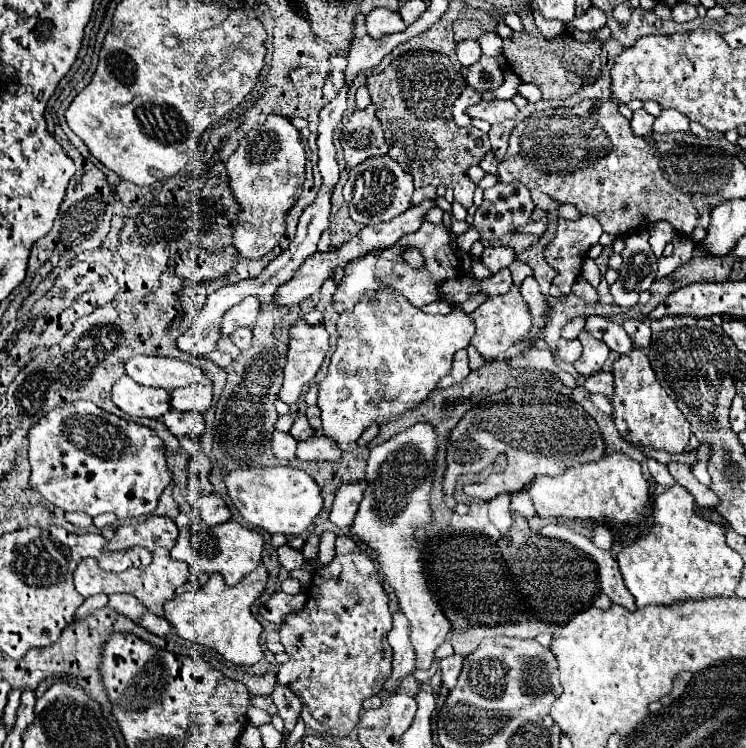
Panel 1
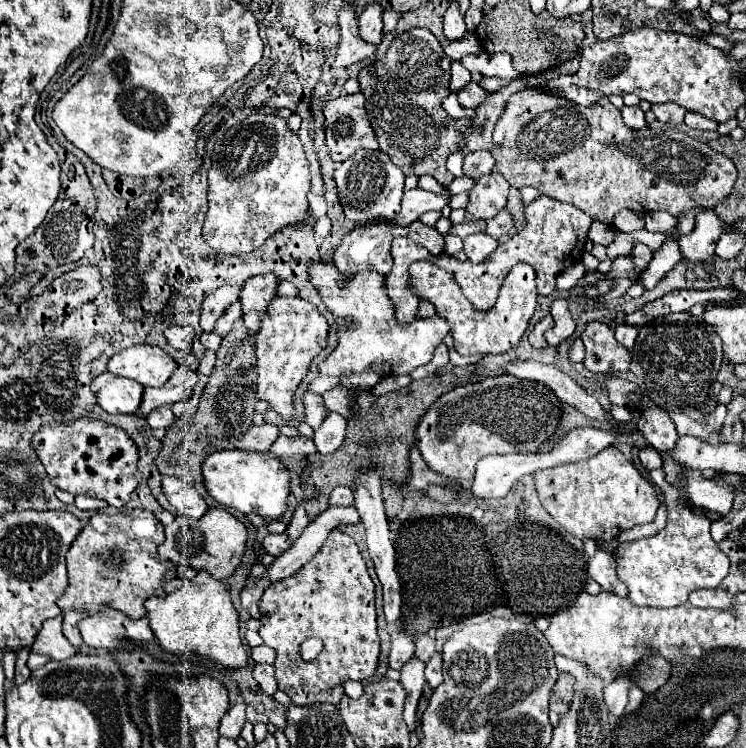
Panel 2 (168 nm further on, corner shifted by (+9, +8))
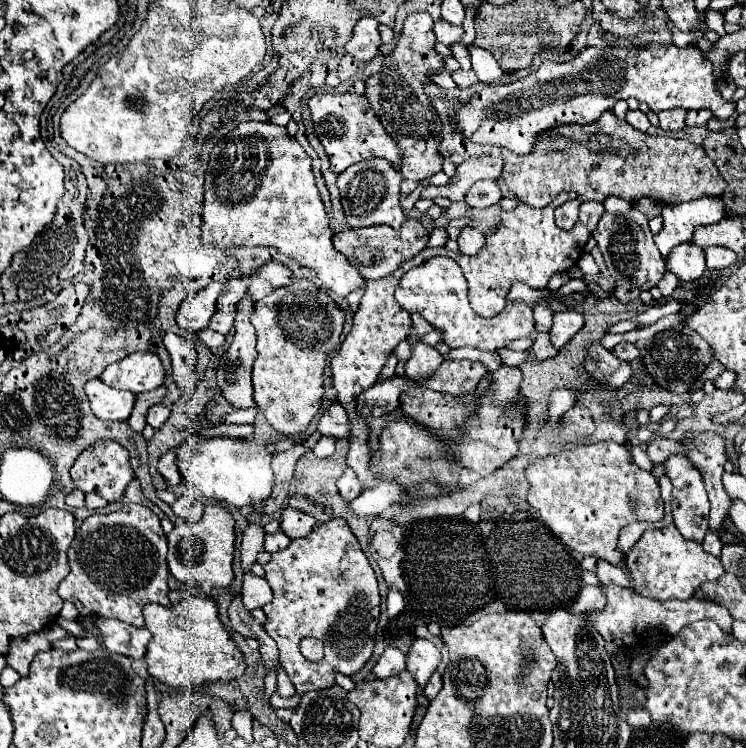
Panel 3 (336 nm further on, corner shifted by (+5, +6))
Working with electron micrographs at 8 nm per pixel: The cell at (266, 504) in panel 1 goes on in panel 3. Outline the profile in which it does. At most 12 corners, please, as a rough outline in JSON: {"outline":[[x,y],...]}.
{"outline":[[211,438],[177,450],[207,500],[263,504],[271,454],[253,440]]}

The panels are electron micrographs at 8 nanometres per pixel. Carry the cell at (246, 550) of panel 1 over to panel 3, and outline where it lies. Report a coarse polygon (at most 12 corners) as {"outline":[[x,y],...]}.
{"outline":[[205,506],[167,534],[184,584],[233,582],[233,516]]}

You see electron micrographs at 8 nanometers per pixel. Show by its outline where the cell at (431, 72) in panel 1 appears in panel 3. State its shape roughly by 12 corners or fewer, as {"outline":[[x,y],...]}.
{"outline":[[427,12],[401,38],[365,96],[403,148],[401,174],[441,170],[437,112],[423,82],[445,66]]}

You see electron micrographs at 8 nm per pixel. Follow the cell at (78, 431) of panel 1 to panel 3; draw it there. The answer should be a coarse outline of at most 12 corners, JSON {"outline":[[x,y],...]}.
{"outline":[[97,442],[77,458],[79,490],[115,502],[133,480],[127,450]]}

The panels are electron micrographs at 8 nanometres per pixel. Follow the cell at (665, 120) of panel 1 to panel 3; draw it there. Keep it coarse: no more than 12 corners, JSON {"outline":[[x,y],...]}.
{"outline":[[681,108],[659,112],[659,128],[681,130],[685,114]]}

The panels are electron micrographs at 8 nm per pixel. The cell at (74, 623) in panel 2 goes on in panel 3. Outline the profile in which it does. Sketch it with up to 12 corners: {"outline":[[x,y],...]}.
{"outline":[[61,626],[41,632],[11,642],[7,664],[27,676],[35,652],[51,648],[63,636]]}

